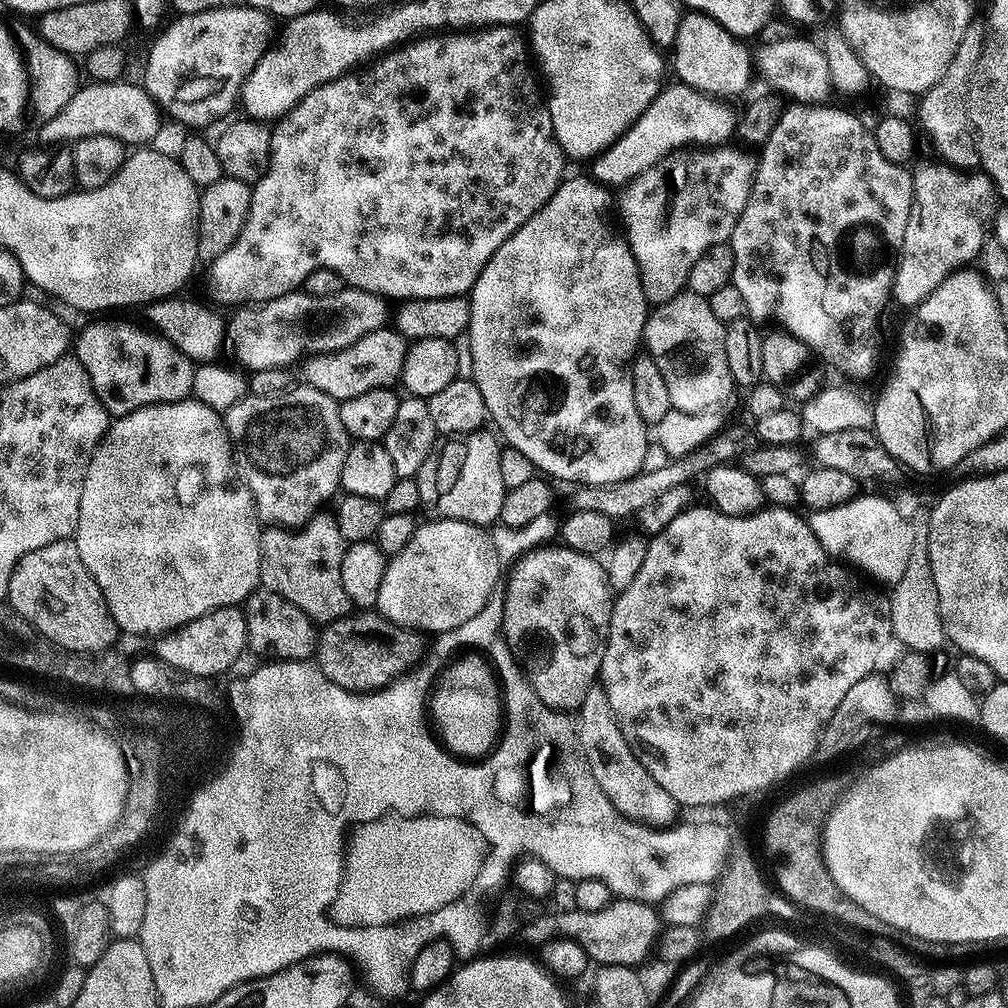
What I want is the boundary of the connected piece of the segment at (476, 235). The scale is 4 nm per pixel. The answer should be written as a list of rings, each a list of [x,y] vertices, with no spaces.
[[[497,26],[475,34],[427,35],[387,53],[363,70],[340,76],[316,88],[287,116],[281,117],[272,134],[273,162],[267,175],[252,188],[252,215],[230,250],[211,261],[213,294],[220,300],[235,302],[273,300],[297,291],[304,279],[319,268],[330,268],[342,274],[345,285],[377,292],[385,298],[394,296],[398,302],[471,293],[474,282],[478,282],[478,274],[482,274],[486,262],[494,258],[494,250],[498,250],[498,246],[502,246],[502,242],[506,242],[506,238],[510,238],[510,234],[514,234],[514,230],[524,225],[533,214],[542,210],[566,176],[566,157],[556,141],[546,92],[538,79],[529,41],[525,37],[523,40],[516,32],[519,31],[512,26]]]

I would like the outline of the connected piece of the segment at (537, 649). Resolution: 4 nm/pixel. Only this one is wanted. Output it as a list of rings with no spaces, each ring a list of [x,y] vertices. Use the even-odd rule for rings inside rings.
[[[542,546],[529,552],[511,569],[512,577],[508,580],[508,589],[502,592],[504,598],[504,640],[508,643],[508,649],[512,651],[512,657],[520,663],[520,669],[524,672],[525,678],[532,683],[532,688],[542,698],[546,706],[556,709],[557,712],[575,713],[586,698],[590,686],[597,683],[604,651],[608,645],[608,627],[610,626],[610,614],[612,613],[612,602],[614,593],[608,584],[608,576],[604,573],[604,564],[595,555],[587,552],[575,552],[572,548],[563,546]]]

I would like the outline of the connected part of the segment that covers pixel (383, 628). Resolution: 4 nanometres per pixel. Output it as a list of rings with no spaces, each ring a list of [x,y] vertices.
[[[356,610],[319,629],[314,663],[330,682],[348,692],[378,692],[411,672],[425,659],[423,646],[404,644],[403,635],[400,625],[392,624],[375,611]]]

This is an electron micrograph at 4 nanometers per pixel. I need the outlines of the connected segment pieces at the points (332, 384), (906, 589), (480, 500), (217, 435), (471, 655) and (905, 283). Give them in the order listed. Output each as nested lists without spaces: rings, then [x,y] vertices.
[[[385,326],[363,336],[354,346],[344,351],[332,352],[326,356],[309,357],[302,366],[304,368],[303,383],[311,388],[330,394],[337,402],[358,398],[358,394],[366,394],[366,390],[392,388],[403,377],[404,363],[408,357],[410,341],[395,327]]]
[[[918,542],[906,566],[906,574],[891,589],[890,611],[892,614],[892,635],[897,641],[901,640],[905,649],[913,652],[933,654],[946,644],[944,623],[940,617],[938,606],[938,586],[934,586],[934,574],[930,570],[928,545]]]
[[[481,430],[472,432],[469,436],[448,438],[429,454],[426,462],[422,462],[419,474],[414,477],[418,482],[418,494],[423,511],[432,512],[428,514],[438,520],[461,520],[481,526],[492,526],[499,521],[506,489],[502,482],[502,444],[495,435],[493,436],[488,430]]]
[[[189,398],[187,400],[179,400],[173,404],[151,404],[145,408],[134,410],[130,414],[113,419],[111,421],[108,433],[104,435],[104,439],[100,441],[99,446],[94,450],[94,454],[90,458],[90,466],[84,475],[84,489],[82,490],[82,506],[78,514],[78,526],[76,527],[75,541],[78,546],[78,554],[82,554],[82,562],[86,562],[86,570],[90,570],[90,574],[94,578],[94,582],[98,582],[98,586],[102,590],[102,594],[106,598],[106,606],[110,610],[110,614],[114,618],[117,629],[121,633],[129,632],[132,636],[152,636],[151,638],[159,638],[166,632],[173,629],[173,625],[180,624],[180,621],[193,620],[194,618],[202,618],[202,614],[212,612],[220,606],[230,606],[231,604],[243,605],[248,596],[261,587],[260,583],[260,538],[262,535],[262,525],[260,517],[256,514],[256,503],[250,494],[250,490],[244,481],[240,479],[236,464],[232,461],[232,443],[228,437],[228,431],[224,425],[224,418],[221,413],[215,412],[210,406],[206,406],[200,400]]]
[[[480,650],[457,655],[452,662],[445,672],[443,669],[439,673],[430,693],[430,720],[441,745],[449,752],[462,753],[465,761],[472,762],[489,755],[502,743],[508,726],[506,710],[510,710],[506,678],[493,656]]]
[[[939,167],[915,169],[912,178],[914,212],[918,219],[906,226],[904,241],[898,245],[900,261],[894,264],[891,294],[891,299],[905,310],[918,307],[947,276],[979,257],[986,239],[984,228],[986,232],[990,224],[988,207],[992,196],[994,200],[991,178]]]

